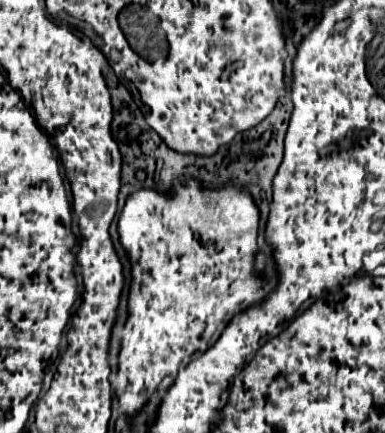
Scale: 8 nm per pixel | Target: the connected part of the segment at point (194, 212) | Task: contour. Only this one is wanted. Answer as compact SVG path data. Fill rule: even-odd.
M187 181L177 183L167 195L153 189L139 189L127 199L119 215L119 237L131 259L133 283L115 387L121 413L127 417L138 413L165 377L177 375L181 367L205 353L213 341L219 339L229 319L253 303L253 297L261 287L261 281L253 273L257 231L259 210L248 191L233 183L225 189L209 191L197 185L197 181Z

